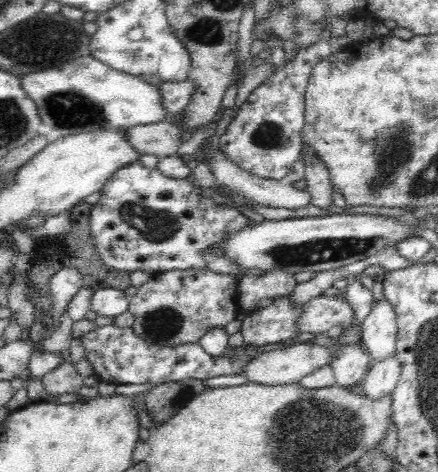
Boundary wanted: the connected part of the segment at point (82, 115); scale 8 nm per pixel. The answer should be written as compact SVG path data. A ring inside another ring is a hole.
M92 55L70 60L54 69L24 73L18 76L18 82L36 105L41 119L38 133L46 136L48 143L82 132L122 130L158 123L166 116L158 86L116 71Z

